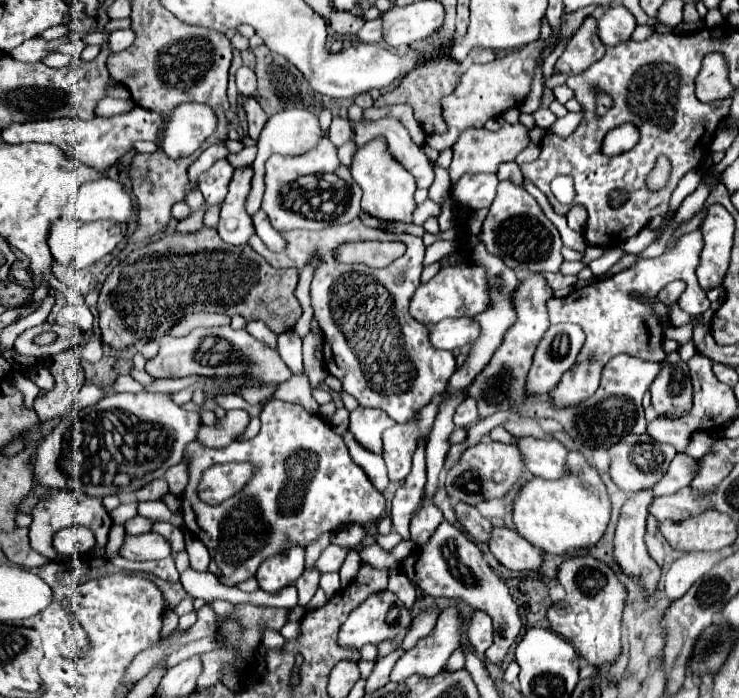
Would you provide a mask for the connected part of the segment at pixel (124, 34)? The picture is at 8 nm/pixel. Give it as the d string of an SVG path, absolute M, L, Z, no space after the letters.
M113 30L113 32L109 32L109 48L111 48L111 52L123 50L131 42L133 42L133 32L131 30Z

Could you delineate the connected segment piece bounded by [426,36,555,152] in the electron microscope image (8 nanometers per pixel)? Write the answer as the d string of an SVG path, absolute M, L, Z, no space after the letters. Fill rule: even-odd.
M553 36L547 40L537 40L503 58L495 58L493 62L487 62L487 64L473 64L469 70L465 70L457 90L443 100L443 118L447 120L449 130L441 136L426 137L426 145L441 152L446 147L452 147L457 136L461 136L465 130L483 128L483 124L489 118L495 118L509 108L519 108L531 92L535 68L543 50L553 44L555 44Z

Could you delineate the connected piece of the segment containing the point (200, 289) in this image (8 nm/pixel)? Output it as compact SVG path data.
M201 228L199 232L193 232L193 234L169 234L169 236L161 238L161 240L155 240L155 242L147 244L145 248L139 248L139 250L133 250L131 254L127 254L113 268L113 272L107 276L107 280L101 286L101 294L99 294L99 302L97 302L97 312L99 312L99 322L101 322L101 336L103 336L103 342L107 346L111 346L113 350L127 350L131 346L143 346L143 344L147 344L151 340L161 340L163 336L167 336L169 330L185 314L191 314L191 312L217 312L217 314L227 314L227 316L243 316L247 322L249 320L263 320L275 334L283 334L283 332L291 330L295 326L295 322L299 320L299 316L301 316L301 306L299 306L299 302L295 300L295 294L293 294L295 284L297 284L297 270L295 268L277 270L277 268L269 266L263 260L263 256L259 256L249 244L245 244L245 246L231 246L231 244L223 242L215 228Z

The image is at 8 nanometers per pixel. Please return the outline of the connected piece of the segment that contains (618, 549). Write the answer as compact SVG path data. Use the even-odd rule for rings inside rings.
M651 490L649 492L639 492L635 496L631 496L625 506L621 508L621 516L619 516L619 524L617 524L617 532L615 532L615 560L619 562L619 566L639 578L643 582L643 586L653 592L655 586L657 586L657 580L659 580L659 574L661 574L661 566L649 556L647 548L645 548L645 520L647 520L647 508L651 504L653 496L651 496Z

